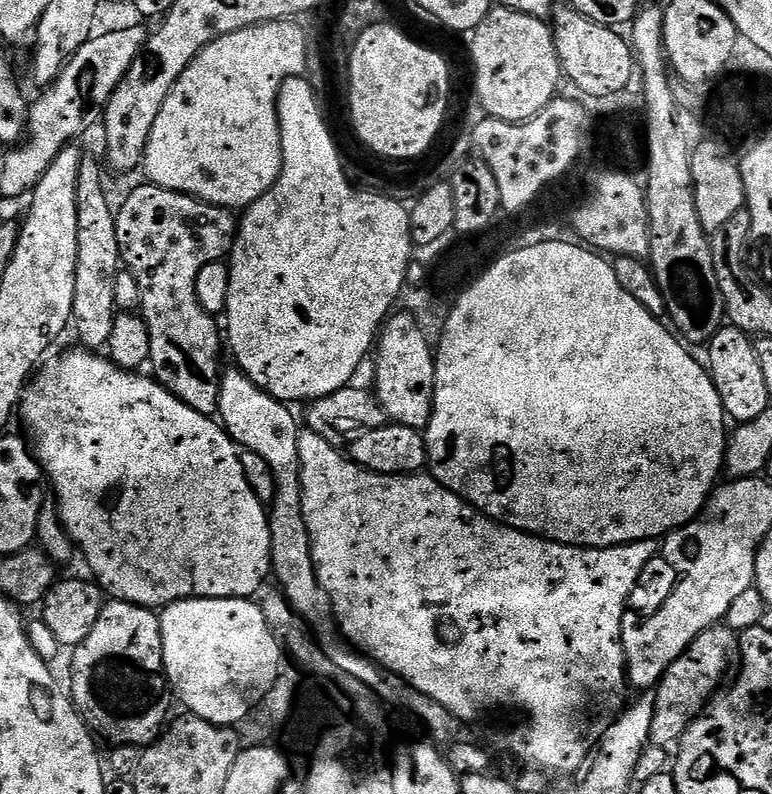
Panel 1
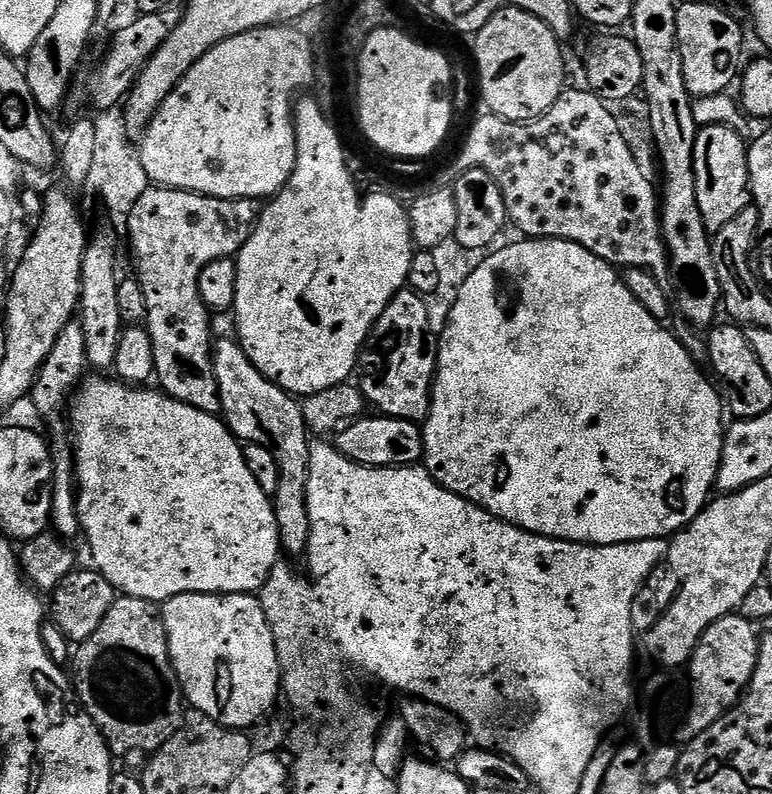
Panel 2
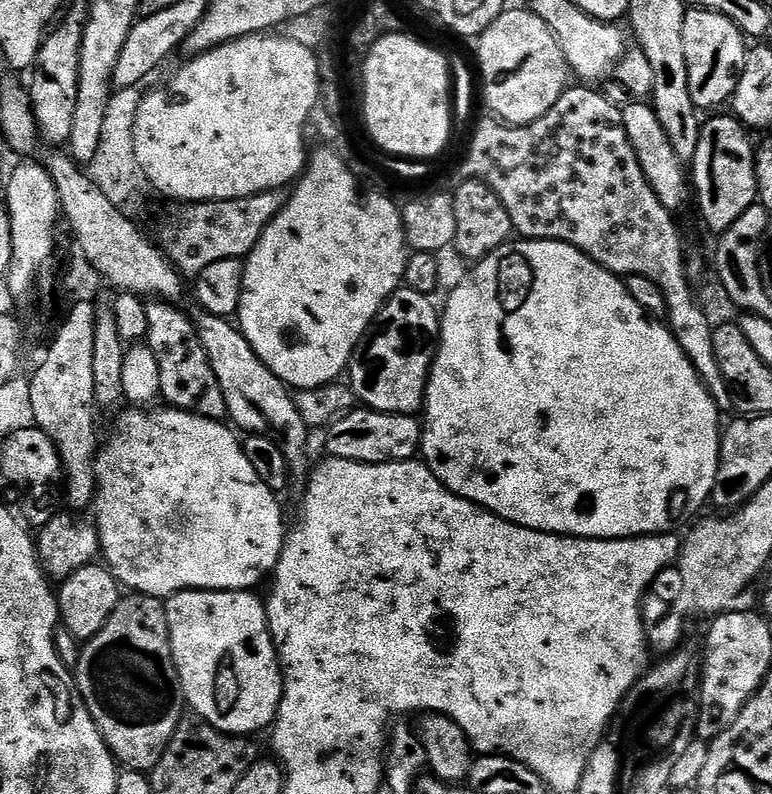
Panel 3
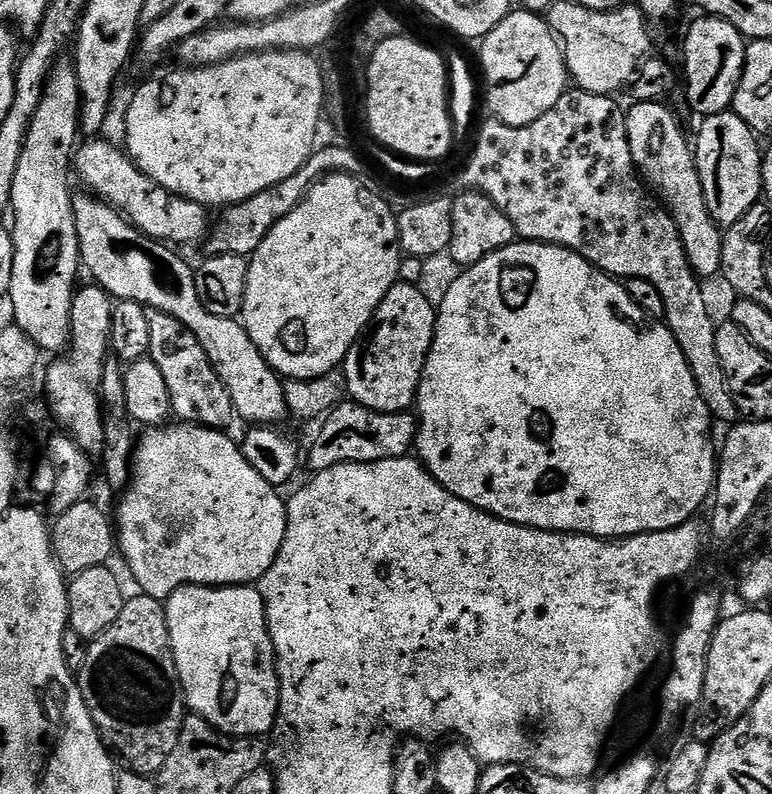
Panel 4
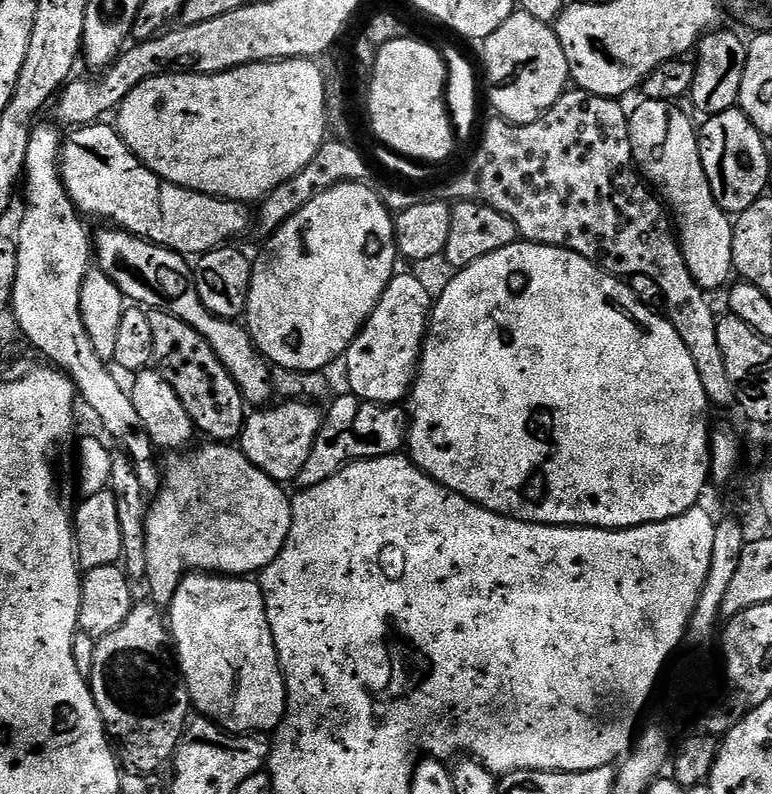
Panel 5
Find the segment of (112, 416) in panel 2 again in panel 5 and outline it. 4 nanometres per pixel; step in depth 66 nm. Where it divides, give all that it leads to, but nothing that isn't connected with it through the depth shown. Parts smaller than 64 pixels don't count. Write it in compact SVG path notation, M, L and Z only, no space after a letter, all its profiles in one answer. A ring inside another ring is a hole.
M208 442L205 445L197 452L177 455L177 460L168 469L163 469L159 491L151 497L144 514L144 575L148 592L152 595L149 596L151 603L157 606L171 605L180 581L189 574L248 578L263 572L274 558L278 558L290 534L292 501L289 493L284 493L277 481L251 464L239 447L228 442Z

